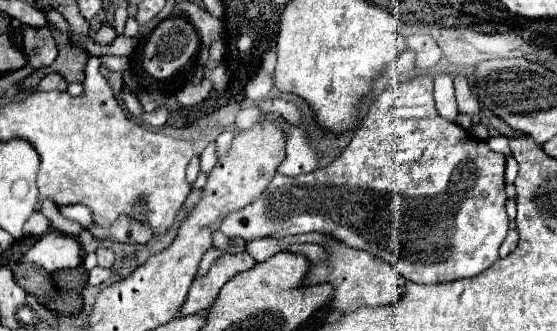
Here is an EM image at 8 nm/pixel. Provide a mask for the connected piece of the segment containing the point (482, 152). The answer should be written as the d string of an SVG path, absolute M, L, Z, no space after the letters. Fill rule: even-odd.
M419 75L411 81L403 81L403 83L397 83L389 89L385 89L371 103L369 113L363 117L359 131L355 133L355 137L351 139L347 149L331 165L327 165L323 169L317 169L317 171L311 171L311 173L305 173L305 175L297 175L297 177L285 177L285 175L277 173L259 197L255 197L249 205L245 205L245 209L237 209L229 215L229 219L227 219L227 237L239 237L247 243L247 241L257 239L257 237L281 239L281 237L287 237L287 235L319 231L319 233L325 233L325 235L335 235L345 245L351 245L355 249L363 249L363 251L379 255L381 259L389 261L397 271L401 271L401 275L409 277L409 281L415 281L415 283L447 283L447 281L455 281L455 279L475 277L499 259L499 247L501 247L501 243L507 235L507 229L509 229L509 218L505 207L506 201L505 155L491 151L485 141L473 139L471 133L467 133L463 127L445 121L435 109L433 77Z

